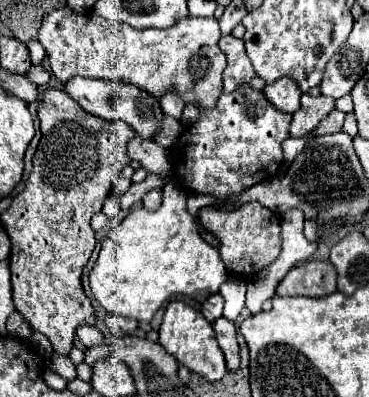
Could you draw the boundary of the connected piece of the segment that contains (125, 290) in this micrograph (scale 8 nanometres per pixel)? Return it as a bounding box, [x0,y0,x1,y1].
[81,181,228,345]

